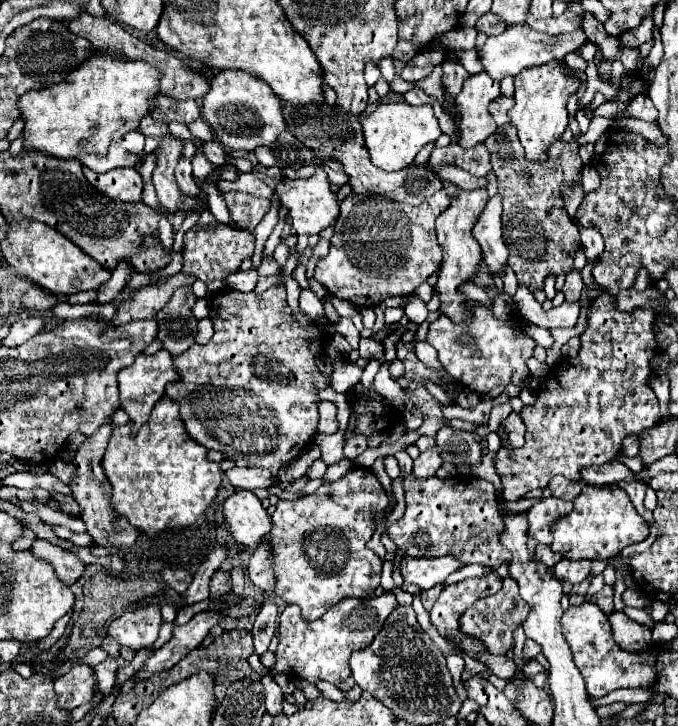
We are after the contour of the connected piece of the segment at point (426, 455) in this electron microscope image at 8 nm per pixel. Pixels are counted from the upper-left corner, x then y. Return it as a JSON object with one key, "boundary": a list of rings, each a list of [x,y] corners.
{"boundary":[[[437,446],[425,450],[419,454],[419,458],[415,460],[413,464],[413,476],[419,476],[419,478],[429,478],[429,476],[435,476],[437,468],[443,464],[443,458],[441,458],[441,452]]]}

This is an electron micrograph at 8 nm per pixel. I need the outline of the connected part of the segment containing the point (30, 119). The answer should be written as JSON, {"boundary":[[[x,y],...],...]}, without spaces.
{"boundary":[[[99,50],[91,52],[63,82],[45,90],[31,90],[19,98],[19,110],[25,118],[25,150],[39,150],[65,160],[83,152],[105,154],[111,142],[137,130],[139,120],[151,114],[159,80],[161,72],[147,62],[115,58]]]}

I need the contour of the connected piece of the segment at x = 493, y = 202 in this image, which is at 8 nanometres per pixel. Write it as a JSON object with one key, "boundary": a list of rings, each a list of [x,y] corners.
{"boundary":[[[493,196],[485,204],[473,228],[473,238],[481,246],[483,262],[487,264],[489,272],[493,276],[501,276],[505,272],[509,250],[501,236],[501,198],[499,196]]]}

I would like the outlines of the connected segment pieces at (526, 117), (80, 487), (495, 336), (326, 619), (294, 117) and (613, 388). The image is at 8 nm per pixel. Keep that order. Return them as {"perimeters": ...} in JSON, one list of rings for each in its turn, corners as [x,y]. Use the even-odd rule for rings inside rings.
{"perimeters":[[[[549,62],[537,68],[533,66],[515,76],[515,106],[509,110],[509,118],[519,132],[527,160],[547,160],[551,144],[557,142],[567,128],[567,100],[577,92],[577,88],[579,80],[563,74],[563,62]]],[[[107,420],[107,424],[99,428],[99,432],[93,432],[93,436],[89,436],[79,446],[75,454],[75,462],[73,462],[77,466],[77,474],[75,474],[75,480],[71,482],[71,490],[73,490],[73,498],[81,506],[81,520],[85,522],[87,532],[93,536],[93,542],[97,542],[103,548],[119,548],[121,552],[125,552],[135,544],[139,532],[135,526],[123,520],[119,512],[111,508],[111,484],[101,468],[101,458],[105,454],[109,438],[111,438],[111,420]]],[[[473,302],[471,308],[473,308],[473,320],[469,324],[453,324],[443,314],[429,324],[427,342],[437,350],[439,362],[453,376],[455,382],[459,382],[463,388],[473,390],[477,394],[491,392],[495,386],[509,386],[509,384],[521,386],[523,380],[529,376],[529,368],[525,362],[533,356],[535,342],[523,332],[515,336],[513,334],[515,330],[509,326],[509,322],[497,320],[493,312],[483,308],[481,304]],[[461,334],[469,334],[471,342],[461,344],[459,342]],[[477,350],[481,352],[479,358],[473,356]]],[[[383,592],[379,598],[347,598],[331,606],[323,618],[315,622],[303,620],[299,606],[289,604],[279,618],[279,654],[273,672],[297,674],[307,682],[315,684],[317,680],[327,680],[337,684],[345,680],[349,670],[349,656],[353,650],[367,648],[373,642],[373,636],[381,630],[387,616],[395,610],[395,594]]],[[[325,102],[297,104],[297,106],[283,104],[283,118],[287,122],[287,130],[297,140],[301,140],[313,152],[319,152],[317,162],[333,158],[343,164],[343,172],[349,176],[347,184],[355,194],[379,194],[405,204],[421,204],[425,198],[429,198],[431,194],[443,188],[439,176],[419,166],[409,166],[397,172],[385,172],[373,166],[369,160],[367,146],[363,142],[363,128],[359,116],[351,116],[349,112],[343,112],[343,108],[339,106],[329,106]]],[[[603,292],[595,300],[591,300],[591,312],[587,316],[587,328],[583,330],[581,348],[575,358],[565,358],[559,368],[547,374],[547,390],[537,394],[535,406],[527,406],[521,416],[527,428],[525,446],[511,450],[501,448],[495,458],[495,468],[503,482],[505,500],[519,500],[529,490],[545,488],[549,480],[557,474],[563,474],[571,480],[581,480],[579,468],[583,466],[601,466],[609,462],[613,456],[621,452],[621,442],[629,434],[639,434],[661,418],[659,402],[649,388],[647,380],[651,376],[651,360],[657,354],[655,340],[655,312],[653,310],[635,310],[635,312],[619,312],[615,304],[611,304],[611,296]]]]}

